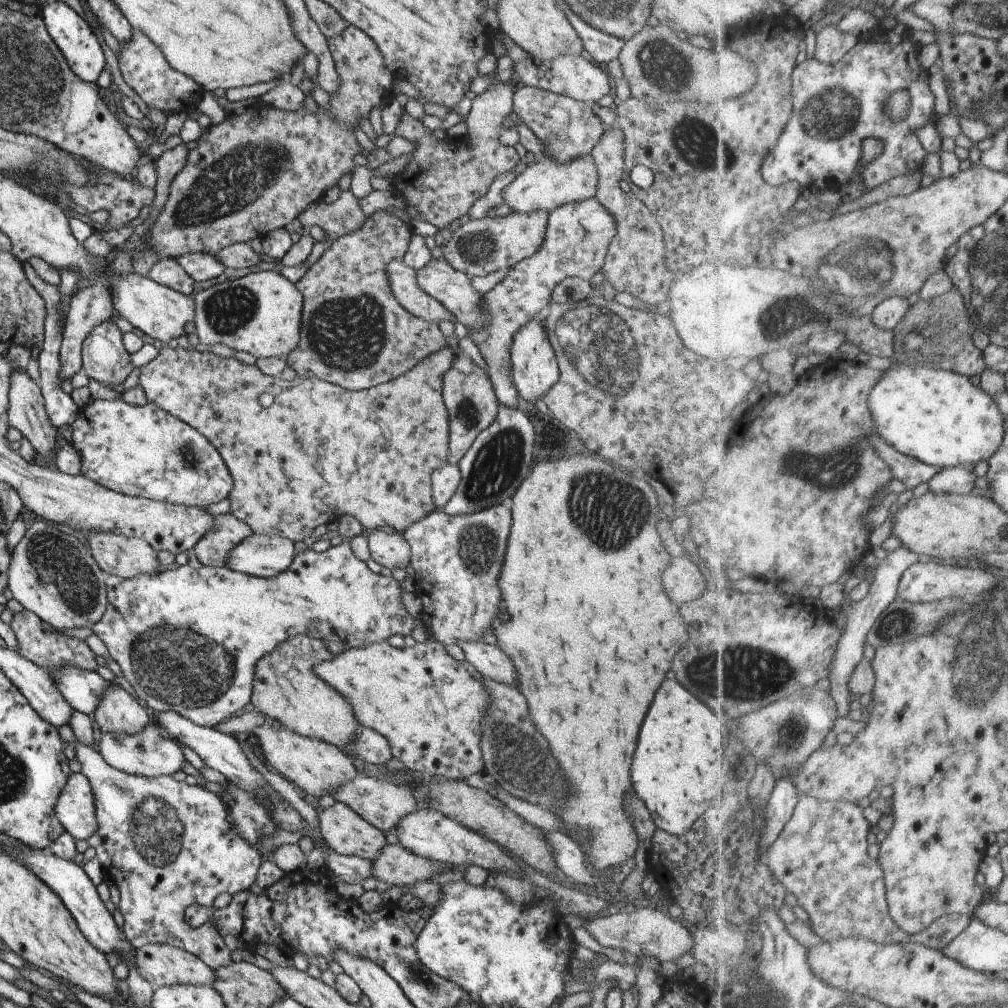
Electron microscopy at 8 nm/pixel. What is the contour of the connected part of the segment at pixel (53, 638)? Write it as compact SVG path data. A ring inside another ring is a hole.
M25 609L21 610L21 612L15 612L9 627L15 634L15 638L17 638L17 652L41 669L55 668L59 664L71 664L75 668L96 672L98 665L94 660L95 654L88 649L87 644L83 640L59 634L57 629L53 629L41 622L33 612Z

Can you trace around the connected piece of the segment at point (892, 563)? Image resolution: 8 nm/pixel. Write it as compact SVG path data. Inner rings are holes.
M907 546L894 550L876 566L871 590L869 590L867 597L857 603L844 601L841 604L840 610L845 614L846 624L843 628L843 637L839 640L837 652L835 652L834 664L831 664L828 679L830 681L831 696L834 697L838 705L838 715L841 717L847 717L848 714L851 714L851 711L849 711L849 705L852 702L851 692L849 692L847 684L849 684L849 678L851 678L851 674L853 674L857 664L861 662L861 659L866 658L865 644L867 644L867 638L879 618L898 598L898 587L902 581L903 574L909 568L914 567L916 563L920 563L920 556L913 553Z

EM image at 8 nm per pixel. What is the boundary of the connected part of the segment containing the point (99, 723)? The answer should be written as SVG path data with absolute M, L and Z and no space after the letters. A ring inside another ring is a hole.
M107 681L107 684L109 686L105 688L103 696L99 698L97 708L91 714L96 729L102 732L111 732L111 734L115 735L137 734L149 722L147 712L118 684L110 681Z

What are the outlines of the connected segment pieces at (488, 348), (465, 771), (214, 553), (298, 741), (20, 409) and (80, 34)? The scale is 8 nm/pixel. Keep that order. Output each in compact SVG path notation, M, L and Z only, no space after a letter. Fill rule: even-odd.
M594 197L571 202L548 212L541 246L527 258L507 268L507 276L495 284L489 292L481 295L481 310L487 316L487 326L479 330L467 330L467 338L473 342L483 358L498 404L517 408L517 392L511 383L511 362L509 348L515 332L540 316L550 302L551 290L563 278L574 277L591 280L599 271L611 238L615 236L615 219Z
M387 640L346 649L331 660L323 660L311 670L323 684L339 692L351 706L351 712L359 727L377 732L387 740L392 758L403 763L403 767L422 776L467 779L471 774L482 772L483 762L479 740L483 712L489 702L479 674L465 660L457 661L444 651L436 641L416 643L411 648L393 648Z
M229 512L213 518L213 529L205 532L193 546L195 558L203 567L225 567L225 558L252 532L241 520Z
M261 722L252 732L258 740L261 754L267 764L303 795L319 799L341 784L345 784L347 780L353 780L355 776L356 769L352 765L352 760L348 756L343 756L341 749L327 742L323 743L323 740L299 736L287 730L285 726L273 727L269 722Z
M11 368L5 415L9 427L18 430L22 437L27 438L33 451L43 456L43 458L49 458L46 462L50 464L55 450L60 445L60 437L57 430L51 426L47 414L45 414L43 398L38 384L29 378L25 368Z
M60 1L47 3L41 7L39 12L49 38L53 40L57 49L61 52L71 72L80 80L95 83L106 65L101 46L87 22L73 9Z

